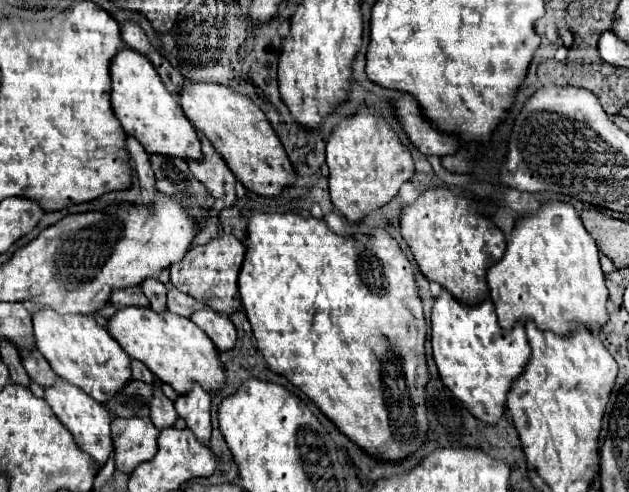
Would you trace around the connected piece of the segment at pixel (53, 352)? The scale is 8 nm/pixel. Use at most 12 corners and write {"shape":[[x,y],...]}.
{"shape":[[33,312],[57,376],[107,402],[127,352],[87,314]]}

